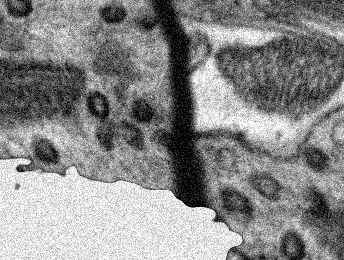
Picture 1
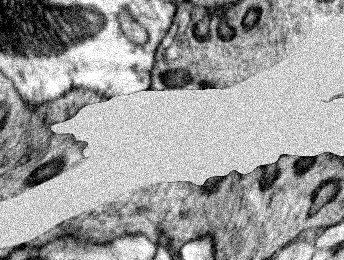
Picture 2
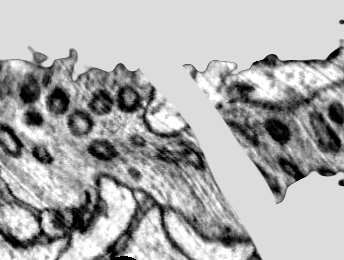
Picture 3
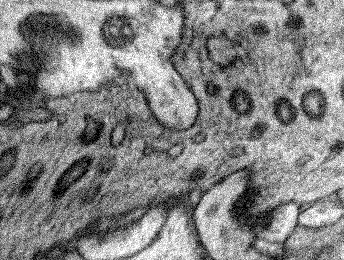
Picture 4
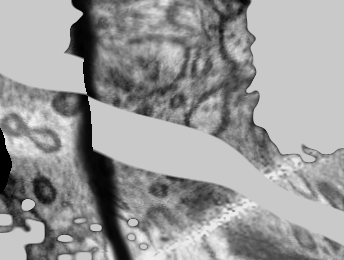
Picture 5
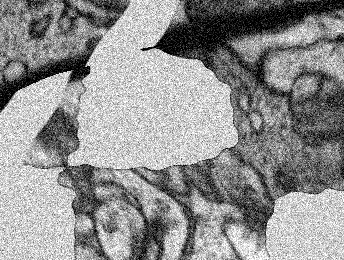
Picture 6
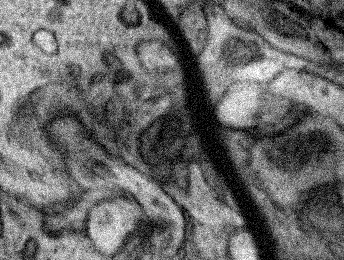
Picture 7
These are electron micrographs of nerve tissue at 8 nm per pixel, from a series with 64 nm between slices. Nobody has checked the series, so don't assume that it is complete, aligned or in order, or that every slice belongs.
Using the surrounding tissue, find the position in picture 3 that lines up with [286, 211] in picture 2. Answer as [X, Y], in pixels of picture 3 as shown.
[28, 182]

